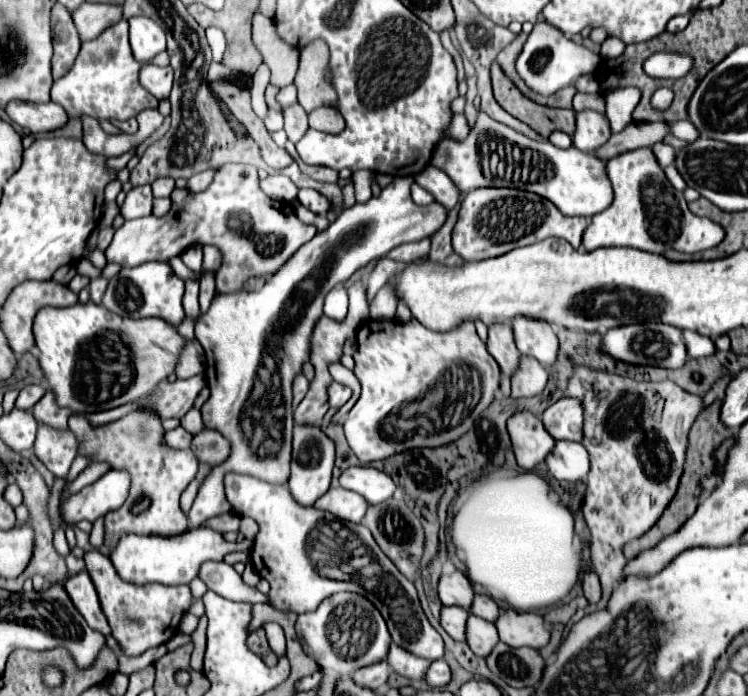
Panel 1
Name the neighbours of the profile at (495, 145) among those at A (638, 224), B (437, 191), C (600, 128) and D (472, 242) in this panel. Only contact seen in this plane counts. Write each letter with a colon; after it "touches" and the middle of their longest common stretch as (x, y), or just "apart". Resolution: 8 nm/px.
A: touches (612, 191)
B: touches (448, 176)
C: touches (583, 151)
D: touches (533, 193)

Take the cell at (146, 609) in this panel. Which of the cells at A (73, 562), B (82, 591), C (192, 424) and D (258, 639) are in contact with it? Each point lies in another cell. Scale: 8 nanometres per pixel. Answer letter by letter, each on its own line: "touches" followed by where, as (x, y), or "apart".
A: touches (85, 562)
B: touches (99, 600)
C: apart
D: apart

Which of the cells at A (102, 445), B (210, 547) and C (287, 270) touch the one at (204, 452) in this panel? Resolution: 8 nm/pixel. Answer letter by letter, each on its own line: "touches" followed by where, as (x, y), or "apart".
A: touches (194, 454)
B: apart
C: touches (227, 439)

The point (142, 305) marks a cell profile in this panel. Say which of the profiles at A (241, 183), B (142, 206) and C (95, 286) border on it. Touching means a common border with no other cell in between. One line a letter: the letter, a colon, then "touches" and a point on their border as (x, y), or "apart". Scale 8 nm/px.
A: touches (145, 261)
B: apart
C: touches (105, 291)

